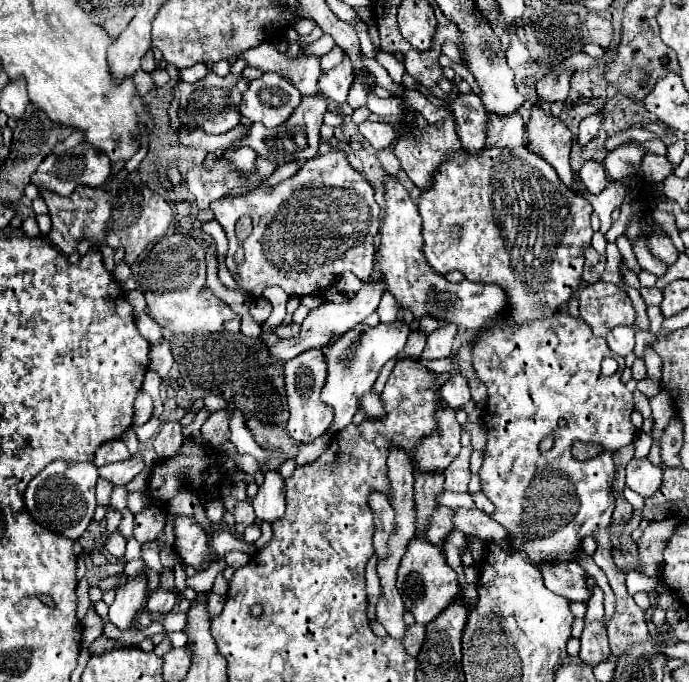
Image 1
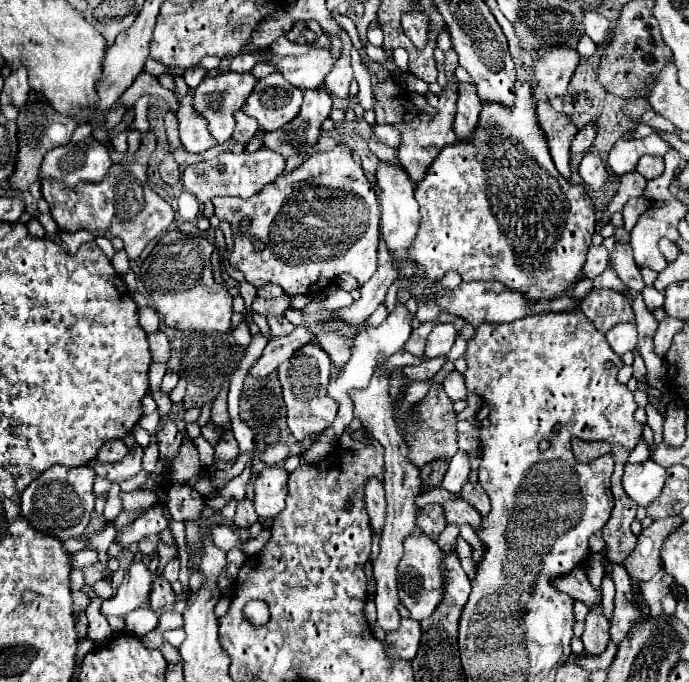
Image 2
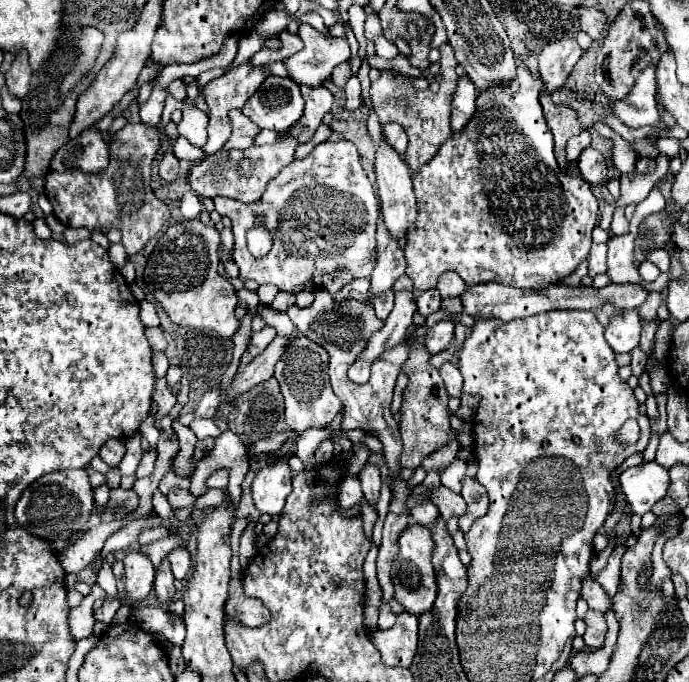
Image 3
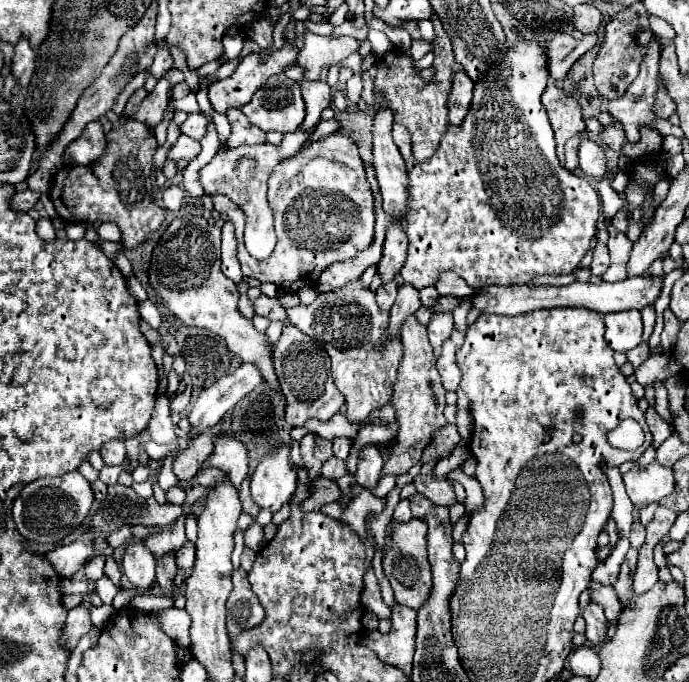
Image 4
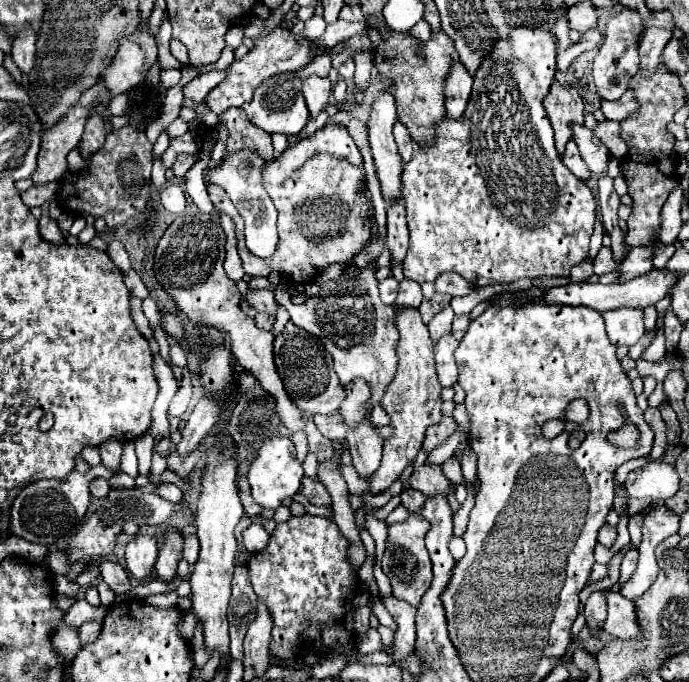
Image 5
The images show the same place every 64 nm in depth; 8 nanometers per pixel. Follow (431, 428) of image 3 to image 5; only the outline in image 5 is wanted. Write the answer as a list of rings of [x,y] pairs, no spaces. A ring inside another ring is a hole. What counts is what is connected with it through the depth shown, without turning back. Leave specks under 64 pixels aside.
[[[400,310],[400,314],[396,316],[396,328],[400,332],[398,370],[380,402],[380,406],[392,416],[390,426],[394,428],[394,436],[384,442],[384,458],[380,470],[372,474],[372,478],[368,478],[372,494],[390,488],[398,480],[404,468],[416,460],[428,426],[442,420],[442,386],[434,368],[434,342],[428,336],[428,328],[424,326],[418,310]]]

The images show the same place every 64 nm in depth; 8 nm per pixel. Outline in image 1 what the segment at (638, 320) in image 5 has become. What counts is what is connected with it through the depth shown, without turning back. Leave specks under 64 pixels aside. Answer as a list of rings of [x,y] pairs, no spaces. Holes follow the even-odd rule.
[[[616,326],[614,330],[608,332],[606,342],[610,346],[610,350],[618,356],[626,356],[634,350],[634,328],[628,326]]]

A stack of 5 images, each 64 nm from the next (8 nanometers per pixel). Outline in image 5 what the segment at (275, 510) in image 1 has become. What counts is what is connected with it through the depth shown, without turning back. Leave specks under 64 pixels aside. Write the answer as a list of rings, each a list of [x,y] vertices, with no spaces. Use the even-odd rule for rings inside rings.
[[[272,438],[260,448],[258,458],[252,462],[250,472],[248,472],[248,480],[252,486],[252,498],[262,508],[276,510],[284,498],[298,494],[302,476],[304,476],[304,470],[302,470],[302,464],[296,460],[296,448],[294,448],[292,440],[290,438]]]

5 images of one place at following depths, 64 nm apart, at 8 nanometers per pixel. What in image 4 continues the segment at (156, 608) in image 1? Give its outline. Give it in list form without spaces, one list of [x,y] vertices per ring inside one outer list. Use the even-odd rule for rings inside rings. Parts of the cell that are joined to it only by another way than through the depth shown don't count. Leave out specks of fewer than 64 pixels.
[[[174,554],[162,556],[156,564],[156,582],[162,588],[164,596],[172,596],[174,592],[174,576],[176,576],[176,562],[174,562]]]

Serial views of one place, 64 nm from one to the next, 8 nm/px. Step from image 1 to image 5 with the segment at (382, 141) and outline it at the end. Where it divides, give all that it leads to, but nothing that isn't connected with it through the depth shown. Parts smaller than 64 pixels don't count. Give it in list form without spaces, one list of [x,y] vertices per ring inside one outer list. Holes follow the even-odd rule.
[[[400,122],[394,124],[394,138],[396,138],[396,144],[398,144],[398,150],[400,150],[402,160],[408,162],[412,158],[414,144],[412,144],[412,138],[410,138],[410,134],[408,134],[408,130],[406,130],[404,124],[400,124]]]

